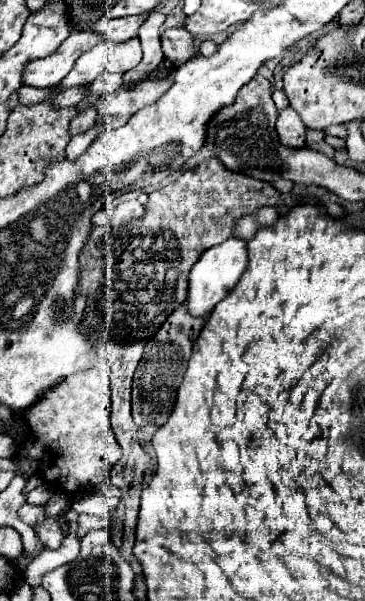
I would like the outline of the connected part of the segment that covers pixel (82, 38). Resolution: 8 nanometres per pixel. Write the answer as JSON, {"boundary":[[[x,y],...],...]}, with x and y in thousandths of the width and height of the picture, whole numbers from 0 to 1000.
{"boundary":[[[219,50],[203,53],[197,60],[186,60],[148,90],[126,93],[126,97],[99,97],[82,100],[66,110],[60,120],[60,140],[93,143],[93,146],[137,146],[153,143],[203,110],[203,103],[214,100],[214,93],[236,83],[247,83],[252,77],[263,77],[274,70],[274,63],[263,60],[263,53],[241,53],[241,50]]]}

